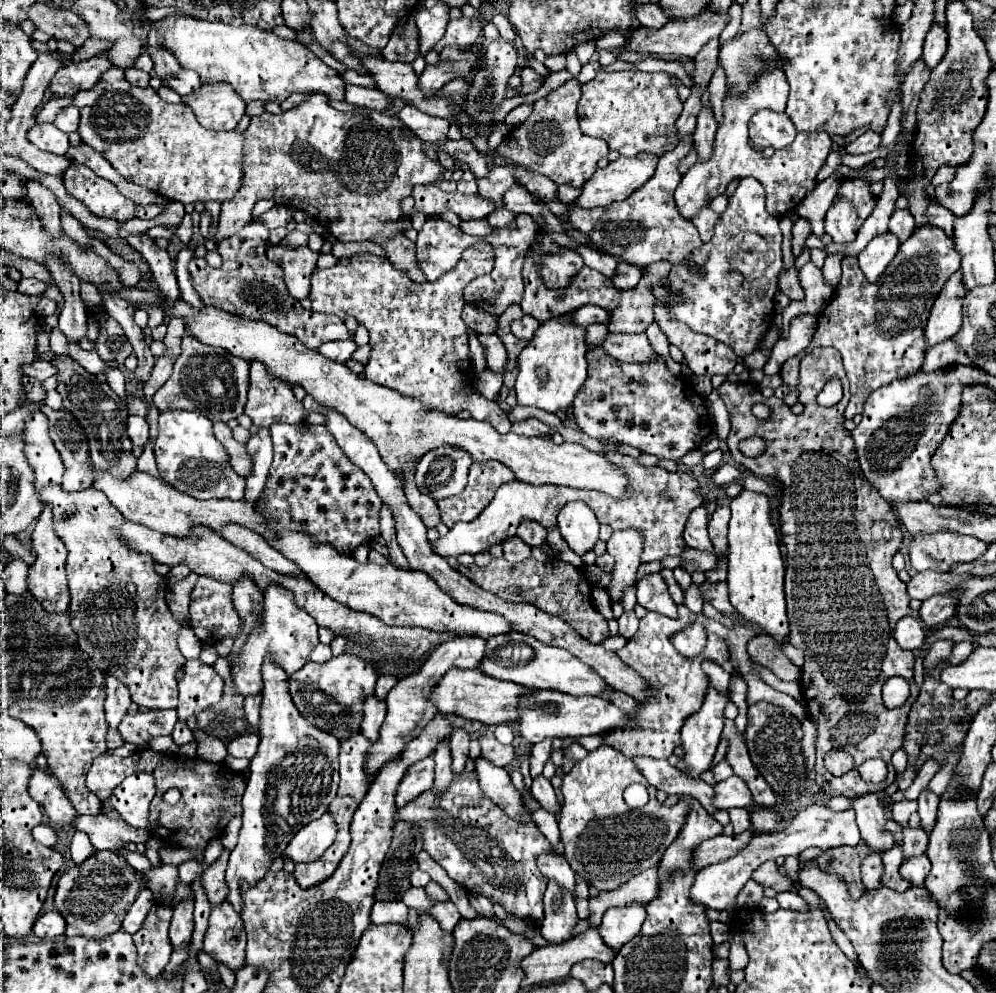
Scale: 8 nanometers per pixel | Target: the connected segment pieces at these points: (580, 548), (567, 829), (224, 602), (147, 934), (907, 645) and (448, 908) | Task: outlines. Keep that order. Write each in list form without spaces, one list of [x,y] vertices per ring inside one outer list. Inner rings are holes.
[[[573,501],[561,507],[557,525],[563,539],[577,555],[583,555],[585,551],[593,549],[599,539],[599,521],[593,515],[593,509],[589,509],[589,505],[581,501]]]
[[[601,745],[585,759],[577,761],[563,777],[563,807],[559,813],[559,831],[565,845],[563,855],[573,871],[591,887],[613,891],[633,875],[639,875],[645,867],[661,861],[667,845],[677,837],[685,821],[687,805],[677,803],[673,807],[663,807],[655,793],[657,789],[649,787],[633,761],[607,745]],[[631,783],[643,783],[649,791],[649,803],[643,809],[629,809],[623,801],[623,791]]]
[[[201,575],[191,591],[191,607],[189,607],[189,625],[195,629],[199,641],[217,643],[225,637],[241,635],[241,617],[231,601],[231,583],[221,583],[217,579],[209,579]]]
[[[155,903],[147,919],[143,921],[141,929],[133,935],[139,953],[137,963],[151,977],[157,977],[165,969],[173,953],[173,945],[169,943],[167,935],[169,923],[171,923],[171,909],[165,907],[163,903]]]
[[[909,615],[909,617],[903,617],[897,621],[895,625],[895,641],[903,647],[903,649],[917,649],[923,645],[923,639],[925,639],[925,633],[923,633],[923,625],[917,617]]]
[[[447,901],[447,903],[437,903],[435,907],[431,907],[431,913],[433,913],[433,917],[441,923],[441,927],[443,927],[443,931],[453,931],[455,929],[455,925],[461,921],[461,915],[459,915],[459,911],[457,911],[457,907],[451,903],[451,901]]]

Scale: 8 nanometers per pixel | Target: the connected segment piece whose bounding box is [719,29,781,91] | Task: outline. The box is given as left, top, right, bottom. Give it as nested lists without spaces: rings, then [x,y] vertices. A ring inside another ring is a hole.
[[[751,29],[735,39],[729,39],[719,51],[719,63],[727,73],[727,83],[741,91],[749,87],[753,71],[759,73],[761,61],[767,61],[771,67],[781,67],[779,53],[761,29]]]

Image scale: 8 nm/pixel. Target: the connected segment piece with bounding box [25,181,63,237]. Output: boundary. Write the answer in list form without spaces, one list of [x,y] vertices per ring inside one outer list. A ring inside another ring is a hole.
[[[25,181],[27,185],[27,197],[31,199],[31,205],[35,207],[41,225],[51,237],[61,237],[61,221],[59,221],[59,203],[55,201],[55,195],[39,185],[37,181]]]

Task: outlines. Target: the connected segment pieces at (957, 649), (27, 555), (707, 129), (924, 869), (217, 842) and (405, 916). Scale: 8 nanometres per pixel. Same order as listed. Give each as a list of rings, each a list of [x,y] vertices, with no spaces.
[[[961,641],[961,643],[957,643],[955,647],[953,647],[953,653],[951,653],[951,657],[949,657],[949,663],[961,663],[963,659],[967,659],[967,655],[973,651],[973,643],[971,641]]]
[[[7,536],[1,542],[4,549],[7,549],[15,559],[20,559],[27,565],[31,566],[35,562],[35,557],[32,552],[23,547],[14,536]]]
[[[703,105],[699,115],[697,115],[697,129],[693,133],[693,141],[695,141],[695,147],[697,147],[699,159],[709,159],[715,131],[717,131],[717,121],[715,121],[715,115],[713,115],[713,107]]]
[[[927,855],[907,859],[901,865],[901,877],[907,879],[911,885],[923,885],[929,875],[929,867],[931,867],[931,863],[929,863]]]
[[[215,837],[215,839],[211,839],[211,841],[209,841],[209,845],[207,845],[207,849],[205,849],[205,859],[203,859],[203,861],[205,861],[207,865],[211,865],[211,863],[221,855],[221,851],[223,851],[221,839],[217,839],[217,837]]]
[[[375,901],[371,909],[371,921],[373,923],[397,923],[397,925],[407,925],[409,921],[409,907],[401,901],[395,903],[385,903],[385,901]]]

